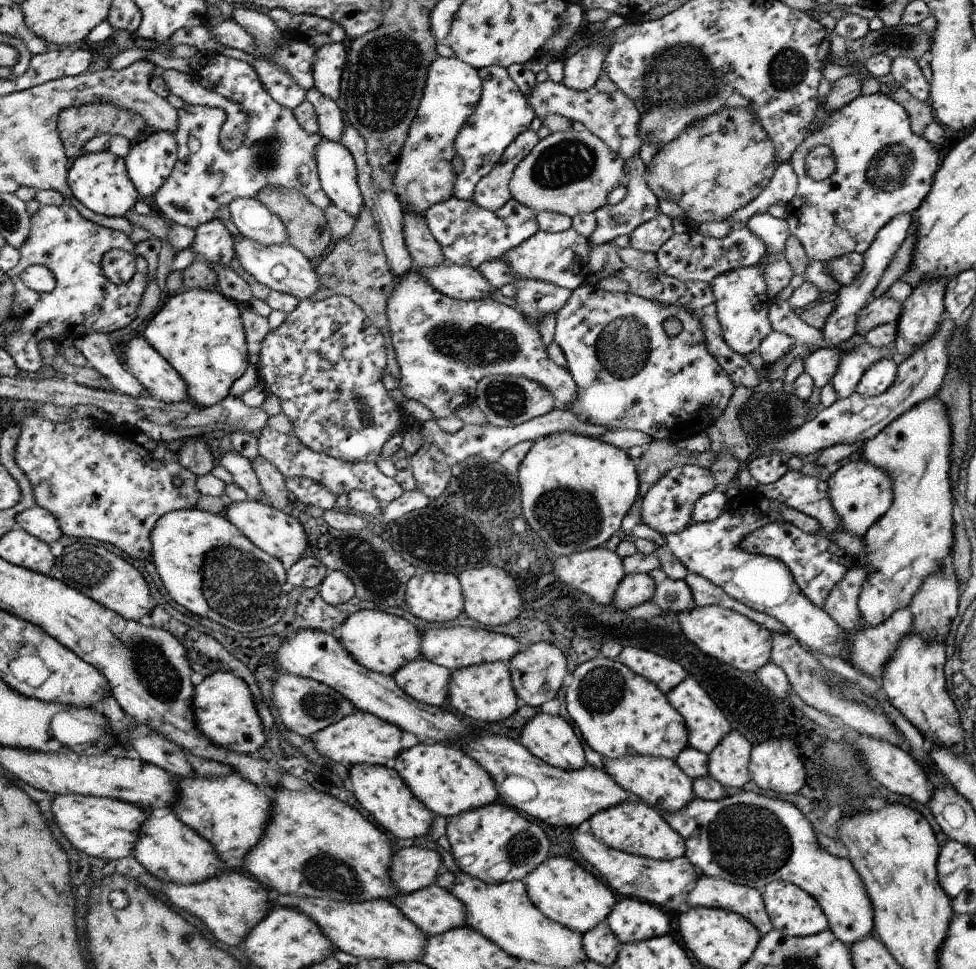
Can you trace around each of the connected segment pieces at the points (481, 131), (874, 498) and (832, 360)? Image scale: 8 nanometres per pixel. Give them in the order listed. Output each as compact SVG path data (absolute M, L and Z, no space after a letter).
M491 65L477 70L481 80L481 100L476 104L464 126L460 128L454 150L463 160L463 170L457 174L452 196L458 200L471 200L476 184L484 178L504 154L504 150L520 135L530 128L535 118L532 106L520 88L509 78L506 69Z
M861 457L844 463L827 483L829 499L840 517L843 530L860 538L883 514L886 514L893 501L891 476Z
M832 347L816 348L803 360L804 370L812 377L818 390L822 390L831 382L838 368L842 352L840 347L837 349Z

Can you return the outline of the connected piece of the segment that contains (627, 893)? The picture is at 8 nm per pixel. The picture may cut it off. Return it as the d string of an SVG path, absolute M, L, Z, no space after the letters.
M587 824L572 828L570 834L574 836L574 840L572 840L573 848L581 854L588 864L591 864L598 872L600 872L602 881L607 884L606 886L612 888L612 890L616 890L623 898L632 898L640 900L640 902L651 903L667 913L673 911L684 912L684 910L689 907L686 902L688 893L692 890L698 878L700 878L701 872L686 856L681 856L670 861L658 861L642 856L627 854L626 852L610 848L610 846L605 846L604 842L600 842L600 840L592 834L588 829Z

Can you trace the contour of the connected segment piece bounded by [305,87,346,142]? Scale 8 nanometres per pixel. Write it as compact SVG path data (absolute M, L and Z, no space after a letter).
M315 87L306 92L305 100L312 104L316 112L319 133L323 138L339 142L346 120L344 113L338 108L338 104L332 98L318 92Z

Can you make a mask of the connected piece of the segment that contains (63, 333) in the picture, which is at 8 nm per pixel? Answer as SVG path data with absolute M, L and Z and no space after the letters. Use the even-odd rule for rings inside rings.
M70 204L42 206L32 214L28 240L19 251L19 264L6 272L15 290L12 312L4 323L19 319L21 325L4 336L6 342L2 348L12 356L19 371L36 372L45 364L41 344L46 341L58 342L60 337L70 337L74 341L92 332L110 334L134 322L142 294L149 284L147 263L142 256L134 254L137 265L134 276L126 283L113 284L100 268L102 256L113 249L134 254L132 240L124 232L90 222ZM35 265L46 266L52 272L55 279L52 290L36 292L20 280L20 274L28 266Z

